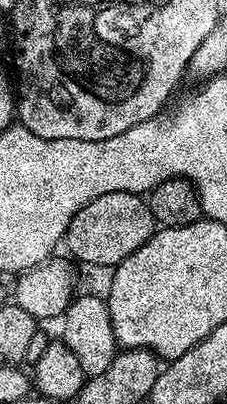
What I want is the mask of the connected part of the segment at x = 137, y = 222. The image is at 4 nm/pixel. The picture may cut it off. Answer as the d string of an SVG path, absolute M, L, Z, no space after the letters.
M106 193L90 205L78 209L70 221L68 231L65 233L63 242L68 243L68 251L80 263L89 263L92 267L108 267L114 269L130 253L142 249L146 241L155 235L158 224L150 213L147 202L139 195L130 193Z

